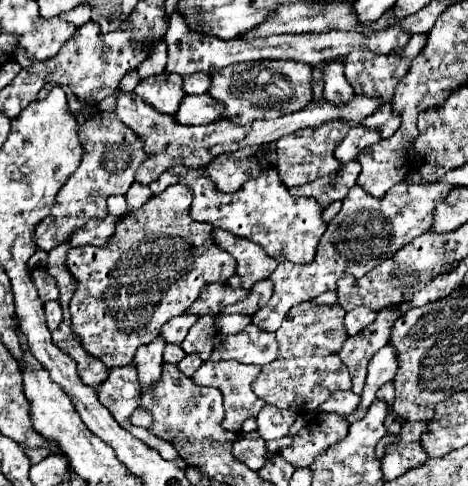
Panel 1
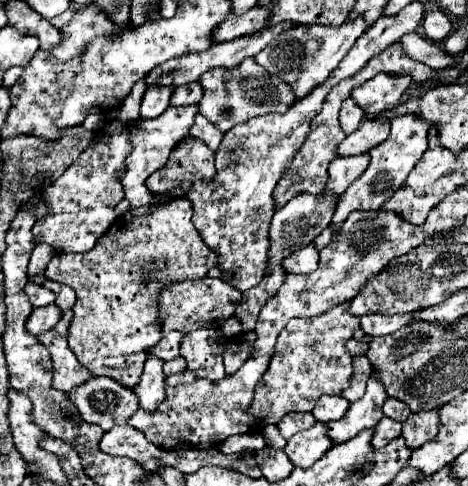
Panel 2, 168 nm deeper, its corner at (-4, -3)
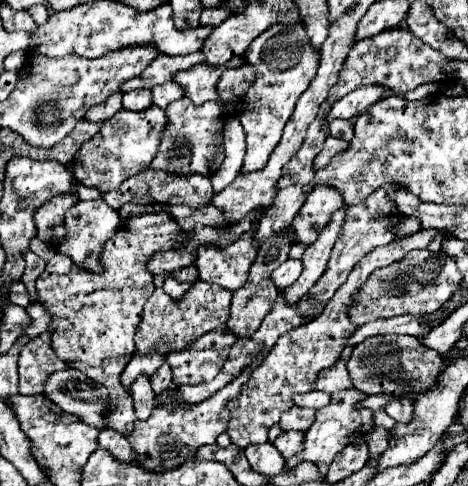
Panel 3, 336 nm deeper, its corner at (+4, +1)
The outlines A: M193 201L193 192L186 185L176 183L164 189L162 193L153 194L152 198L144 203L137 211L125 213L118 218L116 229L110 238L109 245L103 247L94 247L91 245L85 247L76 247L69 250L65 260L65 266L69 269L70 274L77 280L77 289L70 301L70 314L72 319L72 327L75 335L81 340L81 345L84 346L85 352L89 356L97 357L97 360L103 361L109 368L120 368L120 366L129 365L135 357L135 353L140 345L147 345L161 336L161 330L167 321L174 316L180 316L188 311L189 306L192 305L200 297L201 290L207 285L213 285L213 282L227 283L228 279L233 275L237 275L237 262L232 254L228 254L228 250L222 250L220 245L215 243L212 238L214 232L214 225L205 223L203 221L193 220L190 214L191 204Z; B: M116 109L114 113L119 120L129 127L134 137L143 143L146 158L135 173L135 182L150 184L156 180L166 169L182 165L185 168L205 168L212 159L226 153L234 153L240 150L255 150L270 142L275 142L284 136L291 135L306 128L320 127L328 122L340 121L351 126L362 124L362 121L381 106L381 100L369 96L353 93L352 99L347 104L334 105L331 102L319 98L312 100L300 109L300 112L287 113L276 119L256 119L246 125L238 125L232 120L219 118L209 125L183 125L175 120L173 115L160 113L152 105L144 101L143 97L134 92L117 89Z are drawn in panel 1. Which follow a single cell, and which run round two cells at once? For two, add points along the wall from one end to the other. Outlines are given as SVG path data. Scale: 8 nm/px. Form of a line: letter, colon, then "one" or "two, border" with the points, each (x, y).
A: one
B: one

